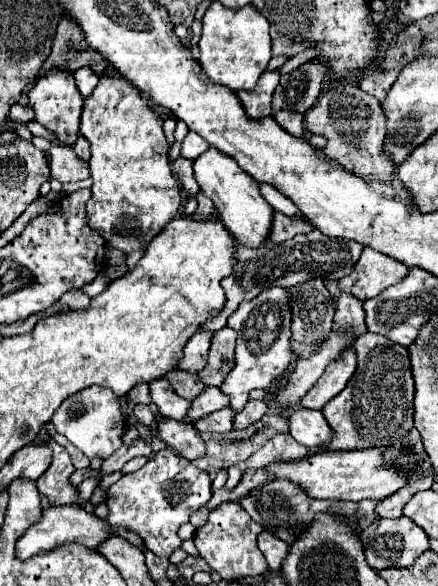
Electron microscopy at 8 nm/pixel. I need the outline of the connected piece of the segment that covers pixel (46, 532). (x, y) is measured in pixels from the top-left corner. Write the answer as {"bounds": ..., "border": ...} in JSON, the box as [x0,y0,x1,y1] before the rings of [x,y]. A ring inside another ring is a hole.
{"bounds":[16,505,146,561],"border":[[[64,505],[64,507],[58,507],[58,509],[46,509],[44,515],[42,515],[42,519],[40,519],[36,525],[32,525],[32,527],[18,539],[18,543],[16,543],[16,557],[22,559],[22,561],[26,561],[26,559],[30,559],[32,555],[36,555],[38,551],[48,551],[48,549],[54,549],[54,547],[62,547],[62,545],[66,545],[66,543],[80,543],[80,545],[84,545],[84,547],[88,547],[88,549],[98,549],[102,541],[106,541],[106,539],[110,539],[110,537],[114,537],[114,535],[126,539],[128,543],[132,543],[134,547],[142,549],[142,551],[146,549],[144,539],[142,539],[138,533],[130,531],[128,527],[114,527],[114,525],[108,525],[108,523],[102,521],[100,517],[86,513],[82,505]]]}

